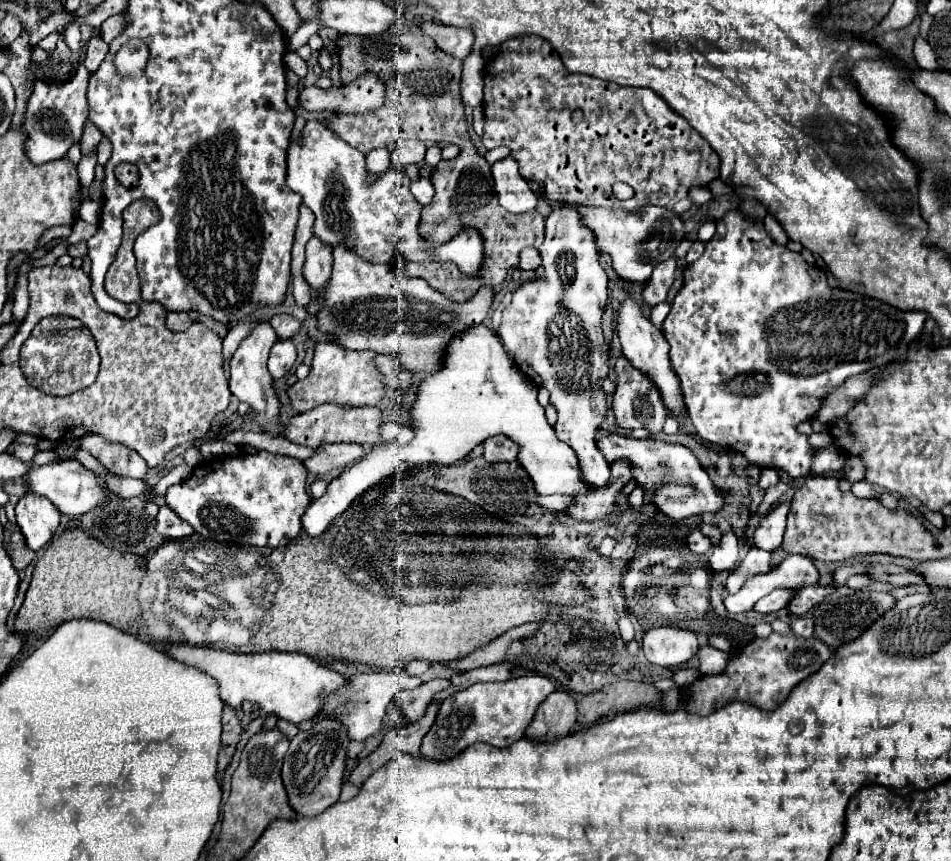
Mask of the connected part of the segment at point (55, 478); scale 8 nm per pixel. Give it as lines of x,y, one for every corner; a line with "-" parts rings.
55,461
47,465
35,465
25,473
25,491
49,499
63,515
83,515
107,499
107,483
101,475
85,469
77,461

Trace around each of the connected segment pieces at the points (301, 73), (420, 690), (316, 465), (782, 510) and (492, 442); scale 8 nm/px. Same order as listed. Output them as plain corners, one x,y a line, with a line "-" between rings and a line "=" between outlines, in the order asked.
291,51
291,53
285,53
285,63
287,63
287,67
299,77
299,79
303,79
305,77
305,73
307,73
307,63
295,53
295,51
=
431,679
427,683
421,683
415,689
399,691
395,695
395,703
397,703
401,715
413,723
413,721
417,721
425,713
425,709
431,703
433,695
443,691
443,689
447,689
447,687
449,687
447,679
=
323,443
315,453
305,459
307,471
323,475
331,469
343,469
363,457
363,447
357,443
=
781,501
767,513
767,517
761,517
755,529
755,547
769,553
775,553
779,549
779,543
783,541
785,533
787,513
789,513
789,501
=
497,435
495,439
487,439
487,443
483,443
483,457
489,463
503,463
503,461
509,463
509,461
515,461
517,449
519,447
515,447
511,439

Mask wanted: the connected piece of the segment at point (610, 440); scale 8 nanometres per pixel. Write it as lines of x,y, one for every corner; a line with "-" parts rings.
619,433
605,435
597,443
607,463
629,461
629,465
633,467
633,481
637,487
643,489
647,503
655,505
663,515
675,521
681,521
691,515
715,513
725,505
725,497
713,487
707,471
699,467
697,457
691,453
691,449
679,443
665,443
653,437
631,439

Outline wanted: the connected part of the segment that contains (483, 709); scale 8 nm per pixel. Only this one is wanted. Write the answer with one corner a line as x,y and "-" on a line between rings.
537,673
501,683
475,683
463,691
457,691
441,703
433,727
423,737
421,757
429,761
449,761
477,741
493,747
509,747
525,737
525,729
533,721
539,703
543,703
553,691
553,681

